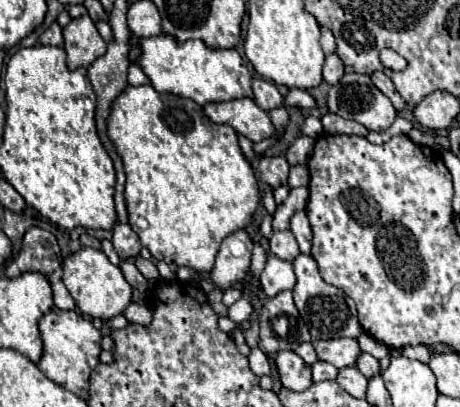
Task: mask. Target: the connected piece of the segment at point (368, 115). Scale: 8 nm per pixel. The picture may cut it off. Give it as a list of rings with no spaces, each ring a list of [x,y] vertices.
[[[345,74],[335,86],[331,86],[327,96],[327,106],[329,112],[339,114],[341,118],[353,118],[371,132],[385,132],[395,122],[397,114],[391,100],[381,90],[377,90],[371,78],[365,74]]]

